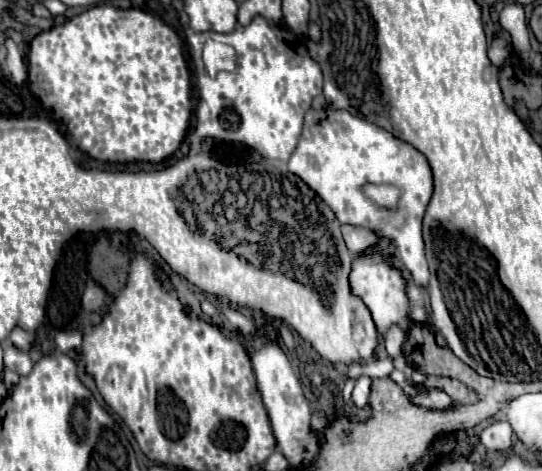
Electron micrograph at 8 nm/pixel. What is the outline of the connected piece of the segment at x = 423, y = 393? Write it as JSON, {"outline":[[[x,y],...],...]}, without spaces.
{"outline":[[[407,379],[407,383],[411,387],[415,387],[415,395],[409,395],[409,401],[417,407],[425,407],[431,411],[447,411],[447,409],[455,409],[455,401],[443,391],[443,389],[435,389],[435,387],[425,387],[423,383],[415,383],[411,379]]]}

